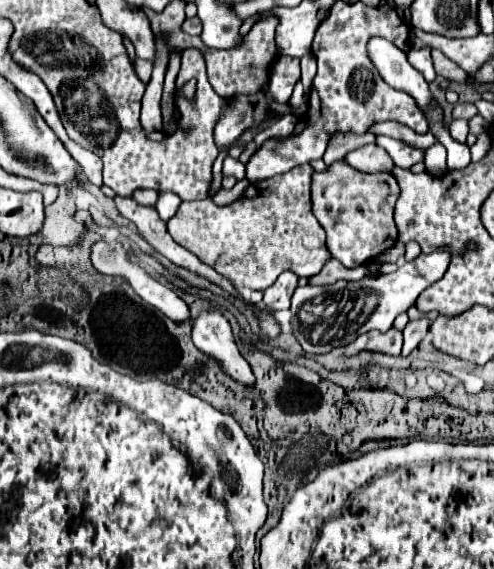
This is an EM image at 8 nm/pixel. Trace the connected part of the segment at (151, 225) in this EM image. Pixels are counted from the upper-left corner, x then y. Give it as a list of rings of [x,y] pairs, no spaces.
[[[115,197],[115,207],[117,211],[127,217],[129,221],[133,221],[139,229],[139,233],[169,261],[173,261],[175,265],[187,267],[203,277],[207,277],[209,281],[217,283],[221,289],[233,293],[231,283],[217,275],[217,271],[213,271],[211,267],[203,265],[195,255],[191,255],[191,251],[187,251],[185,247],[181,247],[179,243],[175,243],[175,239],[169,235],[167,231],[167,223],[161,221],[161,217],[157,215],[155,207],[147,207],[147,205],[139,205],[135,199],[131,197]]]

